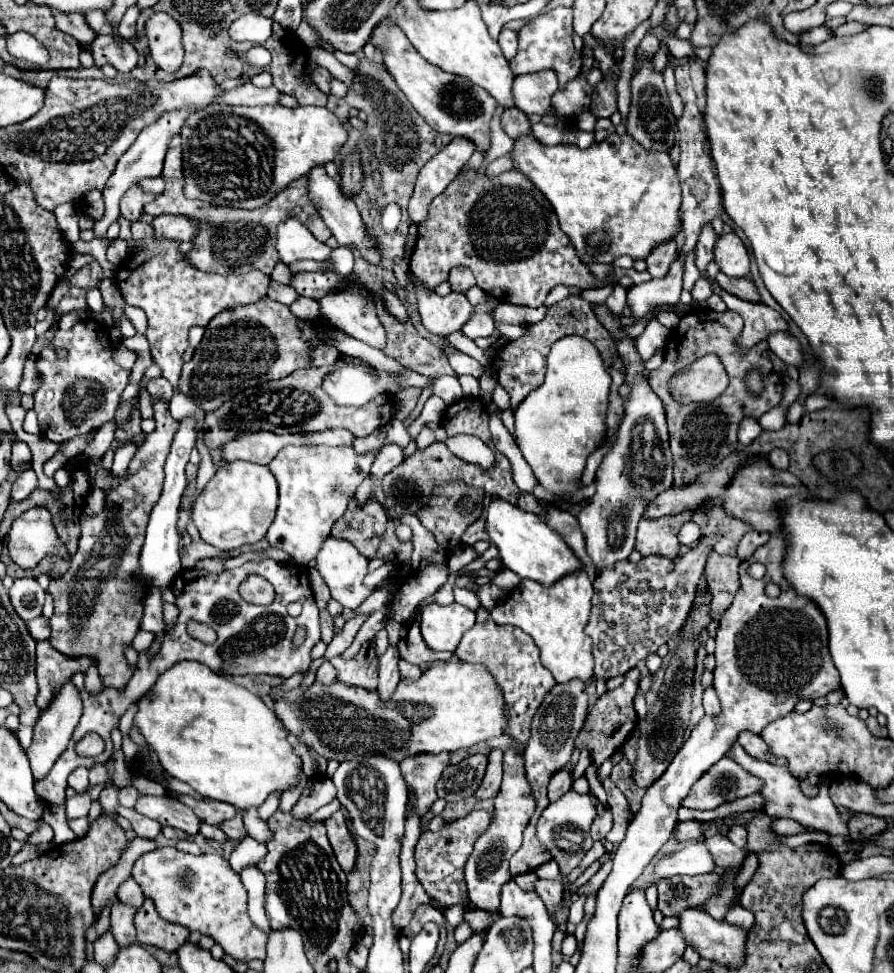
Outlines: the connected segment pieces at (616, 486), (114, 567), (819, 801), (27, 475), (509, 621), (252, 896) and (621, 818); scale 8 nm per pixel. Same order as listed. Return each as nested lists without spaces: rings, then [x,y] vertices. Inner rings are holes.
[[[595,303],[593,313],[615,341],[617,353],[625,365],[625,383],[631,387],[625,399],[625,417],[619,425],[617,439],[597,469],[597,491],[577,515],[587,541],[587,553],[601,571],[615,565],[615,561],[627,559],[635,549],[637,523],[641,521],[647,505],[673,485],[673,469],[663,405],[645,379],[645,363],[635,347],[635,339],[623,331],[619,315],[615,315],[605,303]]]
[[[152,400],[152,405],[157,427],[147,435],[147,441],[131,459],[125,477],[113,477],[103,467],[101,457],[79,457],[79,463],[83,469],[87,467],[91,475],[91,485],[105,493],[105,511],[91,517],[81,515],[81,537],[77,553],[71,557],[71,567],[61,579],[53,579],[47,589],[55,599],[55,613],[49,619],[49,643],[67,657],[85,655],[99,659],[103,685],[115,689],[125,689],[133,675],[123,651],[133,643],[139,631],[143,601],[149,593],[147,585],[143,585],[139,577],[139,553],[149,513],[163,491],[165,457],[175,437],[175,429],[179,429],[179,423],[169,415],[169,407],[163,401]]]
[[[735,743],[733,749],[729,749],[727,755],[735,757],[735,761],[739,761],[739,765],[743,765],[747,771],[755,773],[755,777],[765,781],[761,793],[767,797],[767,809],[765,809],[767,815],[771,815],[771,817],[791,817],[791,819],[795,819],[803,825],[811,825],[815,829],[827,829],[829,835],[843,835],[847,839],[847,823],[843,823],[839,819],[839,813],[837,813],[835,805],[831,803],[831,799],[827,795],[827,787],[829,787],[827,783],[819,785],[819,795],[815,799],[807,799],[807,797],[803,797],[803,793],[799,793],[799,785],[787,769],[779,769],[779,765],[767,765],[765,761],[755,761],[753,757],[749,757],[745,753],[745,749],[739,743]]]
[[[33,469],[21,473],[15,481],[13,481],[13,489],[11,489],[11,497],[15,501],[23,501],[25,497],[29,497],[29,493],[37,487],[37,475]]]
[[[585,569],[559,579],[551,587],[543,587],[535,581],[521,581],[519,587],[513,589],[509,599],[491,611],[491,617],[499,625],[513,625],[531,635],[541,651],[543,667],[553,673],[555,681],[567,683],[571,679],[581,679],[583,683],[589,683],[595,665],[591,653],[591,637],[585,633],[585,627],[589,623],[591,597],[593,583],[587,577]]]
[[[249,865],[239,871],[241,881],[245,889],[249,891],[249,917],[251,921],[265,933],[271,931],[269,919],[263,909],[263,899],[265,899],[265,875],[259,871],[257,865]]]
[[[605,779],[601,781],[605,793],[607,793],[607,803],[613,811],[613,829],[607,833],[605,841],[609,841],[613,845],[613,849],[619,847],[619,843],[623,841],[625,837],[625,831],[627,831],[627,817],[631,815],[631,809],[629,809],[629,803],[625,799],[625,795],[615,787],[615,783],[611,779]]]

